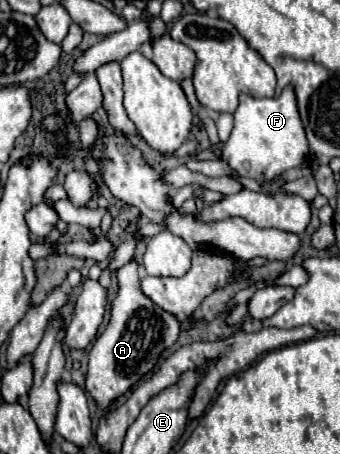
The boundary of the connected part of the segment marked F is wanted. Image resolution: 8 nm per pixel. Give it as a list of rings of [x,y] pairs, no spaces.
[[[292,85],[284,87],[280,97],[240,97],[240,105],[234,111],[234,129],[222,151],[222,159],[226,159],[234,171],[238,171],[242,177],[262,181],[302,165],[306,157],[308,141],[298,115],[296,93]]]

